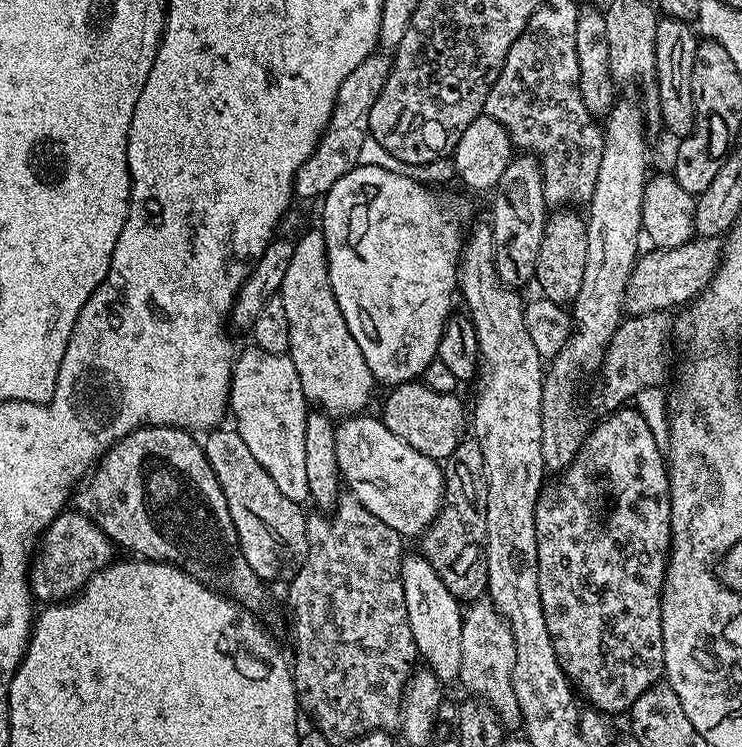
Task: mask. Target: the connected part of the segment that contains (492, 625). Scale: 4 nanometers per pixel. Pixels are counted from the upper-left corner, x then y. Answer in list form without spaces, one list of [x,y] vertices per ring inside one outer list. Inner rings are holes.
[[[481,598],[467,605],[462,622],[462,666],[461,685],[469,688],[473,697],[485,700],[496,712],[505,729],[521,727],[518,699],[514,694],[511,674],[515,664],[514,634],[504,616],[487,599]]]

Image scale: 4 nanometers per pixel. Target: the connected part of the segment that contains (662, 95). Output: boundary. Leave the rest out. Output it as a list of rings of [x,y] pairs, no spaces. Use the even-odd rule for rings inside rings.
[[[661,18],[656,24],[656,89],[660,99],[660,124],[668,127],[676,138],[689,136],[696,124],[692,75],[697,43],[697,29],[689,21]]]

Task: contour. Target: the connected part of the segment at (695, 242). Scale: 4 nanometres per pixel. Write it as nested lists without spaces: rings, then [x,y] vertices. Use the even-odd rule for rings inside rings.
[[[696,236],[682,246],[645,251],[632,267],[632,277],[626,286],[624,306],[628,316],[651,312],[668,312],[681,304],[687,306],[701,296],[716,277],[722,261],[721,237]],[[645,255],[645,256],[644,256]]]

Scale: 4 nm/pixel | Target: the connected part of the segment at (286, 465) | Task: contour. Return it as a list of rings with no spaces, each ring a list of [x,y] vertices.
[[[248,346],[244,353],[235,357],[232,365],[232,390],[230,393],[230,416],[236,419],[234,430],[246,442],[250,454],[258,458],[258,466],[274,478],[274,486],[298,505],[308,500],[306,486],[306,418],[310,411],[310,401],[304,397],[298,370],[294,370],[292,357],[285,354],[270,354],[255,346]]]

